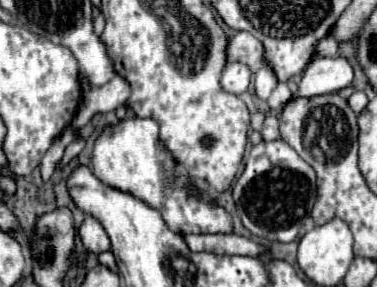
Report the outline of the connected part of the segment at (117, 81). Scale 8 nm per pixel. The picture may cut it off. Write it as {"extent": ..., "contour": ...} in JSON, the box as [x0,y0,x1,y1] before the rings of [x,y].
{"extent":[71,75,131,129],"contour":[[[115,75],[103,87],[91,87],[89,91],[83,93],[83,101],[79,105],[79,111],[77,111],[71,127],[81,129],[85,123],[89,123],[89,119],[93,115],[115,111],[117,107],[127,103],[129,95],[131,95],[131,87],[121,75]]]}

